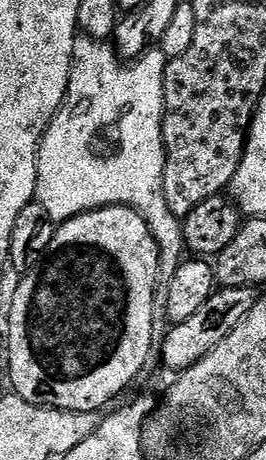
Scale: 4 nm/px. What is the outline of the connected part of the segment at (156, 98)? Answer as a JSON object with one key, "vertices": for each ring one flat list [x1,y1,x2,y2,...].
{"vertices":[[75,39,74,64,70,67,70,81,68,82,68,90,66,91,66,100,62,104,62,109,56,113,50,125,46,127,46,133,43,134,42,142,38,146,38,177,36,178,36,190,34,191,37,204,44,206,44,210,48,213,48,218,52,218,55,225,62,224,65,220,71,220,80,214,91,212,97,208,112,208,115,204,119,204,125,208,134,208,144,218,144,222,148,222,148,230,152,230,152,234,158,243,158,257,160,258,156,294,154,295,154,305,152,306,152,330,155,334,165,334,172,327,168,318,168,289,172,287,172,278,176,275,176,270,180,270,183,260,187,259,188,256,186,239,182,233,182,220,174,216,172,210,168,210,168,202,164,198,166,147,164,146,162,121,166,119,164,82,166,81,167,63,167,58,161,50,147,51,146,55,138,57,137,60,127,62,105,40]]}

